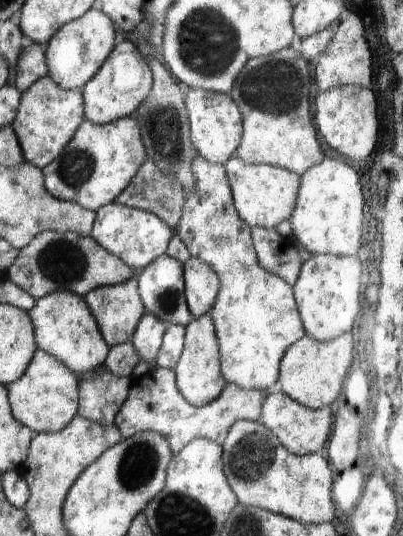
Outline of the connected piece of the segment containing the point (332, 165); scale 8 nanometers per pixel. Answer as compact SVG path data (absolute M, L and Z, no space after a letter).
M325 157L300 176L295 210L288 224L293 237L313 255L356 256L361 246L363 194L357 172L333 158Z

